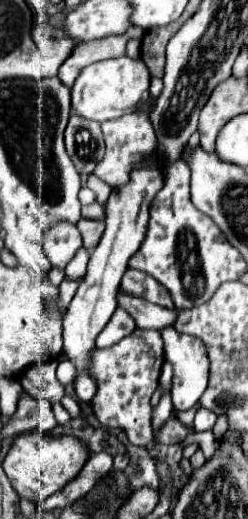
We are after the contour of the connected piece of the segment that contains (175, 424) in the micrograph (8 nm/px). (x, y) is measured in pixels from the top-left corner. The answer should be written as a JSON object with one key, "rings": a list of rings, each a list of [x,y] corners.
{"rings":[[[168,418],[168,422],[164,424],[164,428],[158,432],[158,436],[156,436],[156,440],[160,442],[160,444],[180,444],[186,436],[190,436],[190,434],[194,434],[196,430],[194,428],[190,428],[190,426],[184,426],[178,418]]]}

